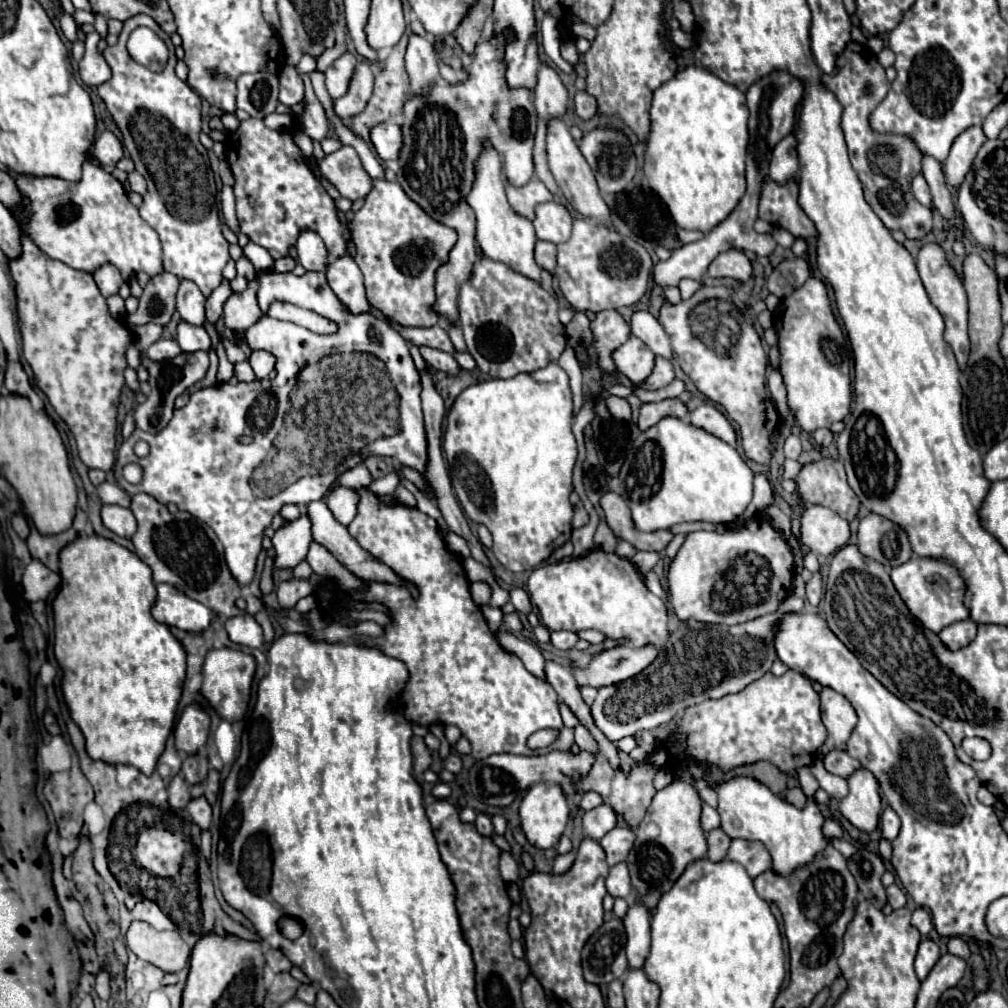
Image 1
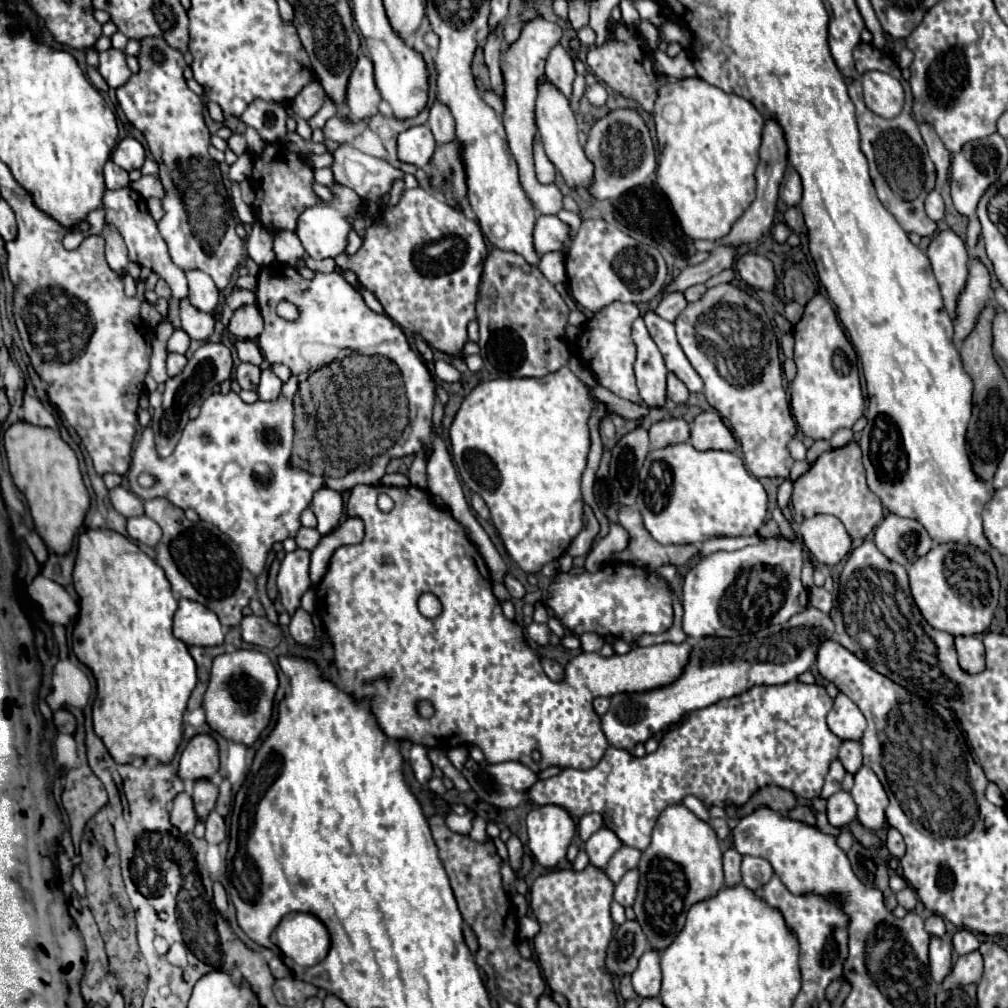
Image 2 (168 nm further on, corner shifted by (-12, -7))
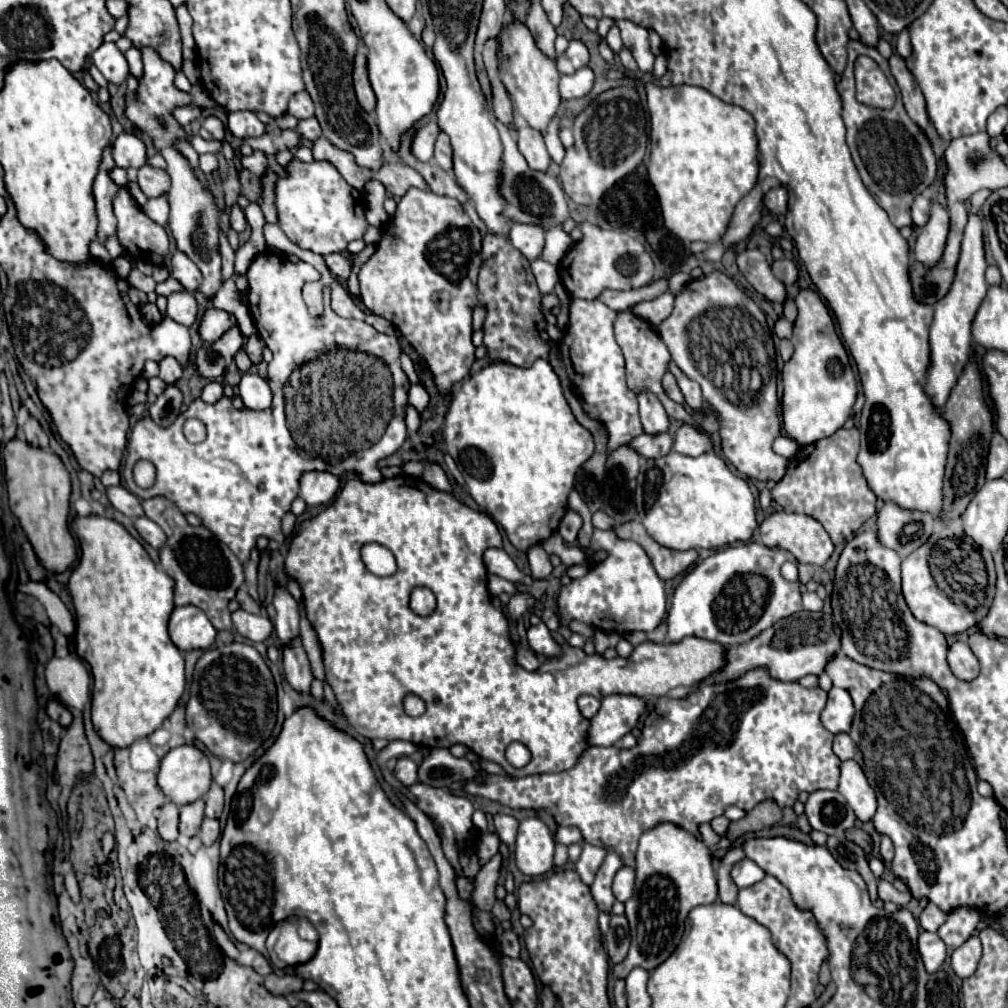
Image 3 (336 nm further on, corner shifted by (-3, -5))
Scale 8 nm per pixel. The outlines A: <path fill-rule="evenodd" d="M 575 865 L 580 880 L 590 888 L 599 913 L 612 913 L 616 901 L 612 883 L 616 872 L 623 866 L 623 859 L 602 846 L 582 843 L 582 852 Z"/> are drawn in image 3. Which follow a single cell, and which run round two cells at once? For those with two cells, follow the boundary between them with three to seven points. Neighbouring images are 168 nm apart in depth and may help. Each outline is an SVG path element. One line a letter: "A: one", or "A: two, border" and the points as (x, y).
A: two, border (607, 851), (598, 869), (589, 887)

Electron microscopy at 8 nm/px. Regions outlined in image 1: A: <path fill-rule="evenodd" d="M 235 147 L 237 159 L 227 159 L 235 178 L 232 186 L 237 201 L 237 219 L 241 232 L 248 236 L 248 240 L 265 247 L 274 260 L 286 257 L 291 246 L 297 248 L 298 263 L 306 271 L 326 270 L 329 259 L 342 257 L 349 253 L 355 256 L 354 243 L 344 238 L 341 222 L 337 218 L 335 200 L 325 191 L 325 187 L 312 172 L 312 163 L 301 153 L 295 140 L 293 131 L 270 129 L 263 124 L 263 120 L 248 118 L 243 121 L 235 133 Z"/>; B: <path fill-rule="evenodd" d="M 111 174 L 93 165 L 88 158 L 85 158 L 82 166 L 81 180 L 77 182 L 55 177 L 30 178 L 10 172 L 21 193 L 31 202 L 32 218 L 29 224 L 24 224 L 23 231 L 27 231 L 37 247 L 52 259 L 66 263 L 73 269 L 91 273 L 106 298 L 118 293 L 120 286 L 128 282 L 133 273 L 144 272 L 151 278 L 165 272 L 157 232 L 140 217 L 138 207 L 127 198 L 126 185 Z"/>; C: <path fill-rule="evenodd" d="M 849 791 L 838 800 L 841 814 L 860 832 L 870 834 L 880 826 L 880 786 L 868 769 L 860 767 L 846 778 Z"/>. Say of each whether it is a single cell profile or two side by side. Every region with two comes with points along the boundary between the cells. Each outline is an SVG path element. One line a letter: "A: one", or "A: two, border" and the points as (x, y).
A: two, border (294, 245), (297, 234), (303, 228), (311, 228), (323, 241), (329, 258)
B: two, border (92, 274), (101, 264), (111, 262), (119, 271), (123, 282)
C: one

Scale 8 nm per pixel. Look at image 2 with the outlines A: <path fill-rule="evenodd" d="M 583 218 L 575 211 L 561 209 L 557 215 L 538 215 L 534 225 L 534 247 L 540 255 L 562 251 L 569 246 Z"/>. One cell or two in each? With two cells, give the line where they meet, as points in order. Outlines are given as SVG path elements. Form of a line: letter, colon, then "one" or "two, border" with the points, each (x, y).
A: two, border (555, 215), (570, 227), (571, 237)

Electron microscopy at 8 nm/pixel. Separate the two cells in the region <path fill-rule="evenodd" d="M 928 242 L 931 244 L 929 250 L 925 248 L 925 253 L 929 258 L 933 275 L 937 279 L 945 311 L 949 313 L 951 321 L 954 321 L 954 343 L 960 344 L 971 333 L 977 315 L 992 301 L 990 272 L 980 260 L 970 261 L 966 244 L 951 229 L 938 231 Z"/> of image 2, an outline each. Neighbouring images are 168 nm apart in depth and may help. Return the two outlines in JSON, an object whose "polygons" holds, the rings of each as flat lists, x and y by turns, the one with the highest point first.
{"polygons":[[[951,229,938,231,928,242,931,244,929,250,925,248,925,253,937,279,945,311,951,321,957,321,958,296,965,290,966,280,969,279,967,246]],[[978,259,969,263,969,279,958,296,957,321,954,321,954,343,960,344,975,326,977,315,992,301,990,272]]]}

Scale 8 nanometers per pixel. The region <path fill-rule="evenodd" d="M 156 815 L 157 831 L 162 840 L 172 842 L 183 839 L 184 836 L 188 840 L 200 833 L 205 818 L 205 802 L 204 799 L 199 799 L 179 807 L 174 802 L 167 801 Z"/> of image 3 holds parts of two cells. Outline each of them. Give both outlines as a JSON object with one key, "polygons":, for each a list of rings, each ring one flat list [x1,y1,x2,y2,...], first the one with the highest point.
{"polygons":[[[204,799,195,800,192,804,179,807,178,831,180,838,188,840,200,833,202,821,205,818]],[[172,801,165,802,156,812,158,835,165,842,180,840,178,831,179,812,179,806,176,806]]]}

